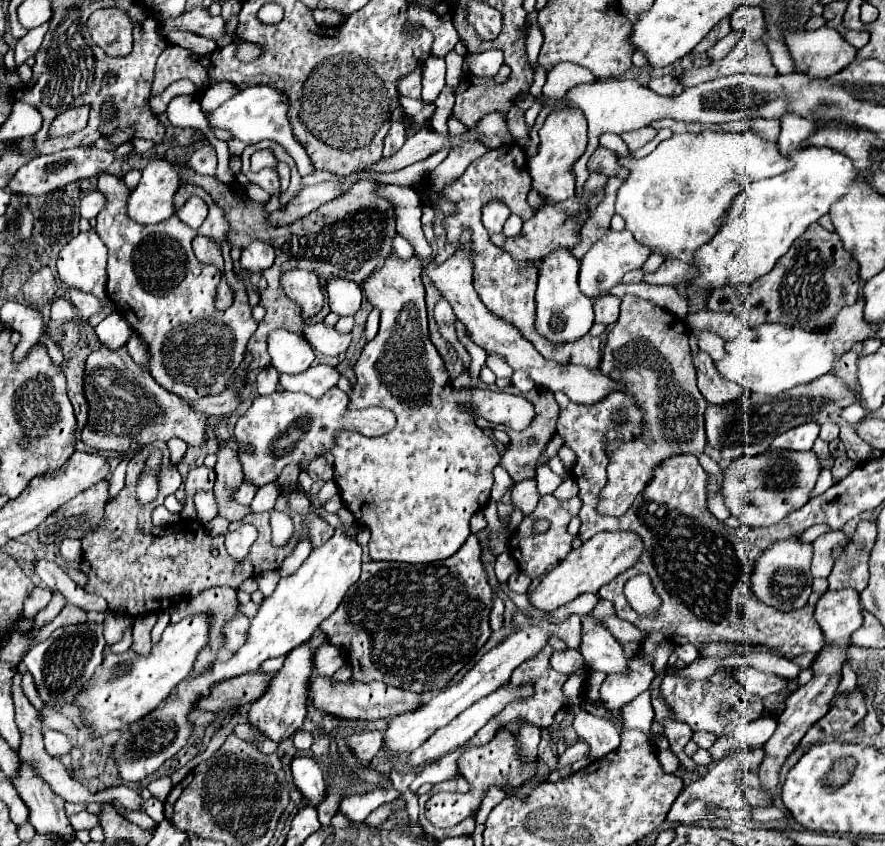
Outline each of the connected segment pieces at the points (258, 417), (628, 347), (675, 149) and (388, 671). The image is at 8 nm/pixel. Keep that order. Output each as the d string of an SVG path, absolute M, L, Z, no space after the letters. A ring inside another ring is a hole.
M332 387L322 399L314 399L306 393L272 393L268 397L254 399L252 407L236 423L234 437L242 465L246 465L246 481L262 487L272 483L282 473L288 463L312 461L332 449L334 435L342 429L363 431L368 437L382 436L396 425L394 413L381 407L364 411L348 410L348 395L338 387ZM254 445L254 453L249 454L244 446Z
M622 297L620 317L612 331L608 331L608 339L602 349L600 371L628 385L628 395L634 397L644 411L644 433L630 443L614 441L608 445L608 483L600 491L596 505L600 515L624 515L636 495L650 481L654 467L666 457L676 453L700 455L704 451L704 411L708 403L696 387L688 333L688 325L666 309L652 305L646 299Z
M702 131L702 133L674 133L670 139L662 141L650 155L634 161L628 179L620 185L616 197L616 213L625 220L625 228L634 233L636 241L650 247L652 251L668 253L668 257L692 263L694 251L708 243L720 229L730 209L732 199L744 191L752 181L768 179L772 175L784 173L792 167L792 161L784 157L776 141L766 141L754 131L746 133L722 133L722 131Z
M470 535L460 551L444 561L426 565L370 561L364 565L356 587L348 589L340 607L324 619L318 629L330 643L340 647L352 663L354 681L382 681L414 693L444 689L450 679L476 655L488 641L490 625L488 615L492 609L492 587L488 583L484 565L480 561L480 543Z

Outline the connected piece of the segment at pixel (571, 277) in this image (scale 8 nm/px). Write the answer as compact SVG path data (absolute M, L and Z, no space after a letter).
M558 249L540 263L540 277L536 289L536 331L554 345L578 341L590 331L594 323L592 301L578 287L578 269L580 263L572 257L570 249Z

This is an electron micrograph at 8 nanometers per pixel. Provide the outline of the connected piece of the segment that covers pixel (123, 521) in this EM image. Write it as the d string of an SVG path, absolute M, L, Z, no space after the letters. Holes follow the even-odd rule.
M149 444L144 455L138 451L130 463L128 463L128 475L126 475L126 487L120 491L120 495L106 503L104 511L104 525L98 525L92 529L92 533L86 533L82 539L84 557L78 567L88 581L84 589L88 593L102 595L108 601L108 609L112 613L128 613L132 617L144 615L144 613L158 613L164 609L170 609L172 603L180 599L192 599L204 589L216 587L216 585L228 585L238 591L242 581L256 577L262 571L274 571L280 569L282 561L292 553L294 541L282 549L272 547L270 543L270 515L268 513L248 513L244 519L230 523L228 531L236 531L242 523L252 523L258 529L258 539L252 545L248 557L244 563L236 565L230 563L230 555L224 549L224 535L210 537L206 529L198 521L180 521L174 523L174 527L154 527L151 515L154 507L163 504L165 498L174 493L182 477L178 469L170 467L170 453L167 444ZM150 448L164 449L164 461L162 469L158 473L158 496L148 505L140 505L136 501L136 483L146 467L146 459L150 455ZM210 547L218 547L218 557L210 557Z

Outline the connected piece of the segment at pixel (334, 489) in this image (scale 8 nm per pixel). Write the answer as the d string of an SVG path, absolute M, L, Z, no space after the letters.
M333 480L328 481L324 484L321 488L319 493L317 494L317 499L320 501L321 505L323 506L328 499L337 495L339 493L338 486L334 483Z

